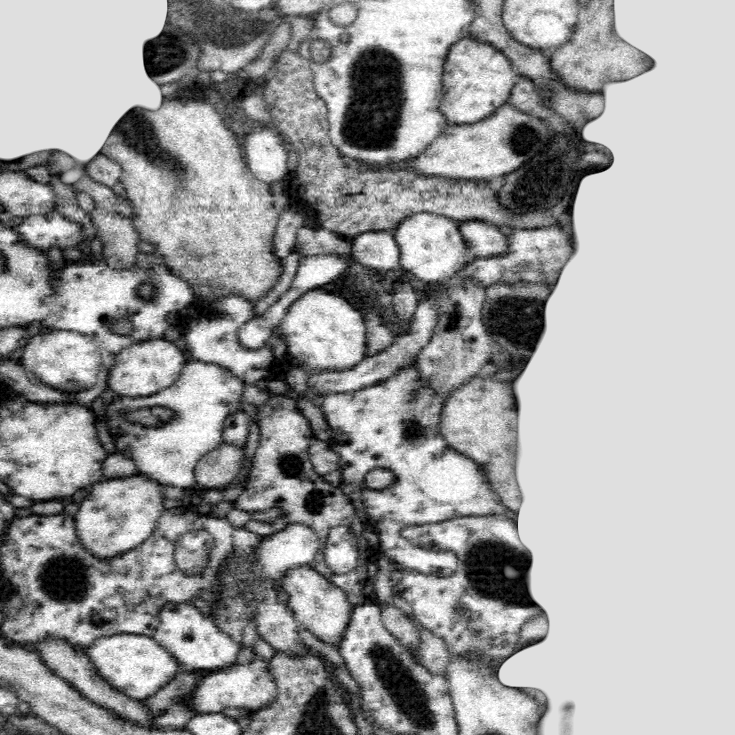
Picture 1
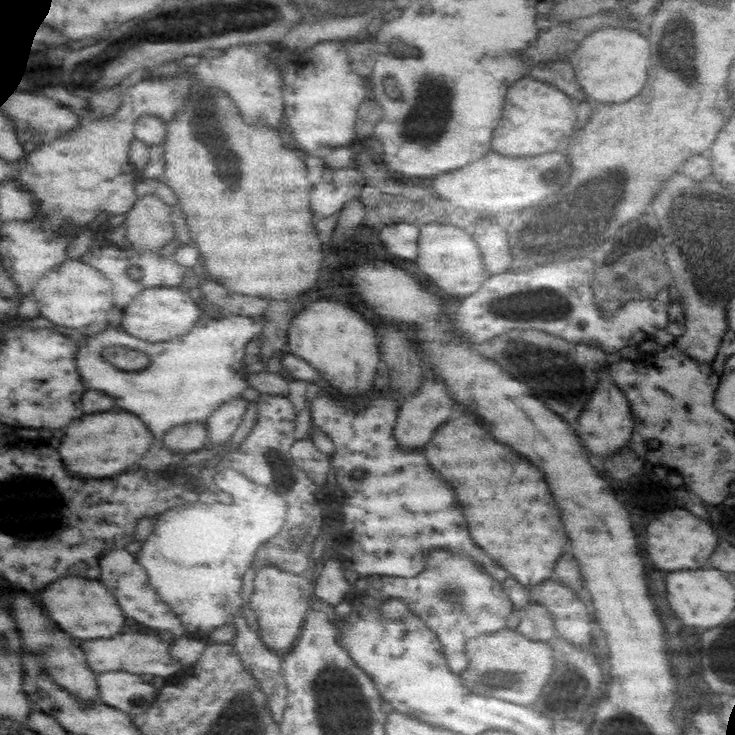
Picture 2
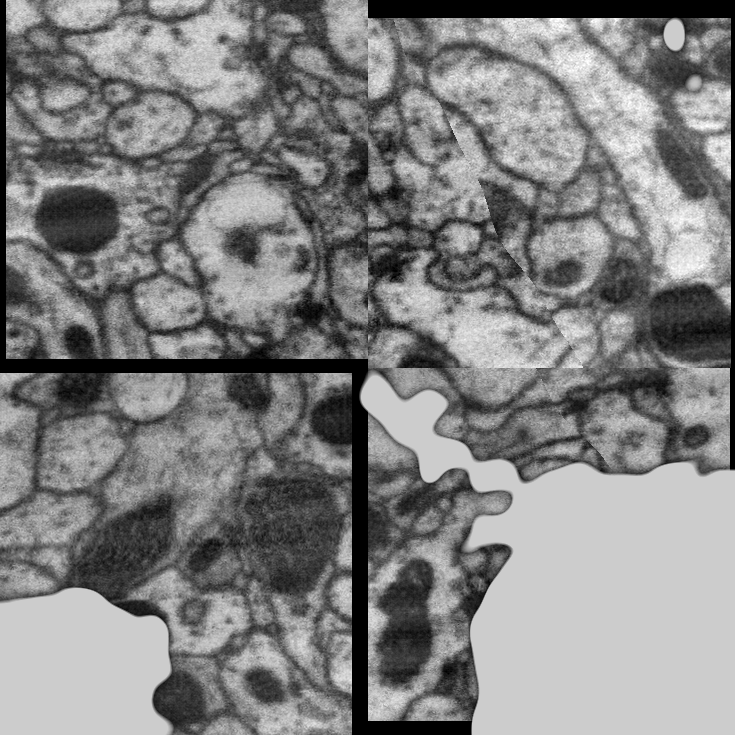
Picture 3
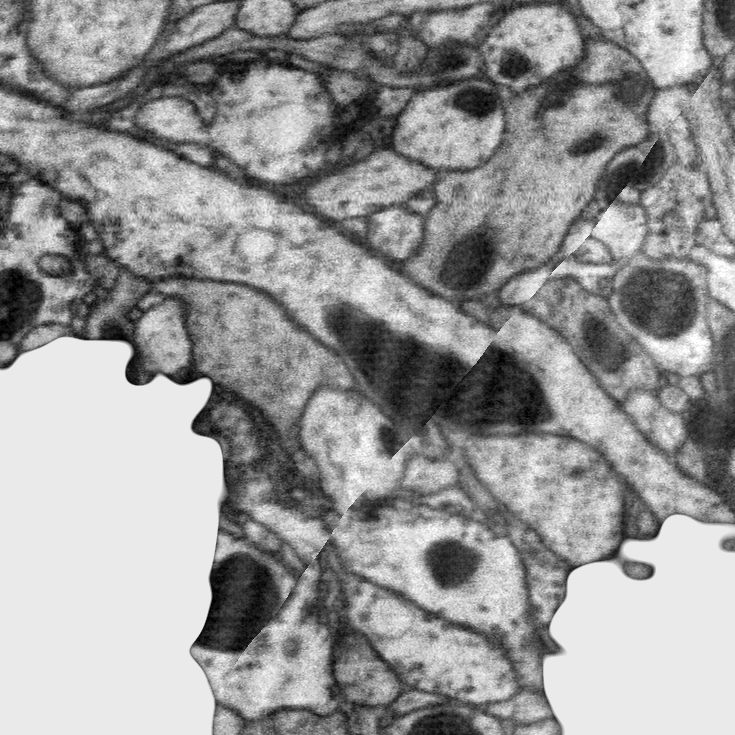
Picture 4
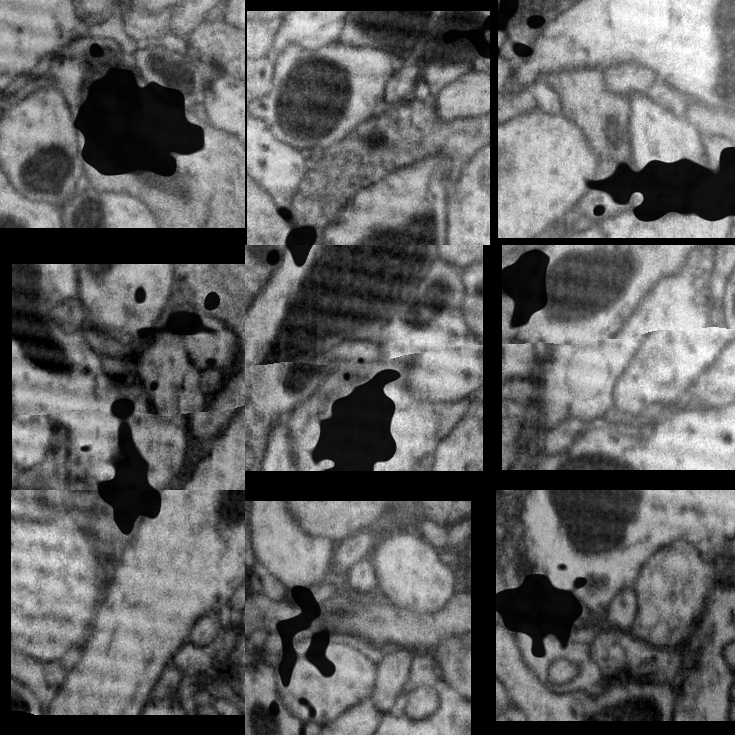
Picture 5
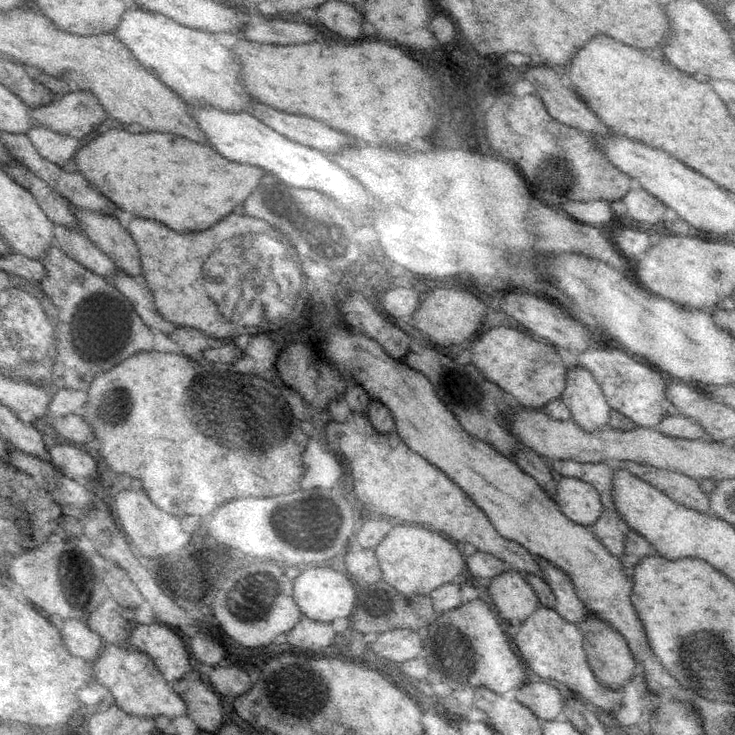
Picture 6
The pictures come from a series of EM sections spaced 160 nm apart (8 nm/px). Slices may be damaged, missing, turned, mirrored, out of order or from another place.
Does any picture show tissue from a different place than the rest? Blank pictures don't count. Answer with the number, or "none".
6

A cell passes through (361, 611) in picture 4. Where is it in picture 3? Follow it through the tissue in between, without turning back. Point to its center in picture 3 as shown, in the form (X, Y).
(481, 328)

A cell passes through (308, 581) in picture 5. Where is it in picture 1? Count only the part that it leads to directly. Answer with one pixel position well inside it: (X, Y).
(149, 367)

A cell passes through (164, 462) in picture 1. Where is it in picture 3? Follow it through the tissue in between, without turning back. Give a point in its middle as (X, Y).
(210, 61)

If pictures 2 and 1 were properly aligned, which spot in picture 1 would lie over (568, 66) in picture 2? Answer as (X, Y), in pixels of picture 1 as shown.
(498, 30)

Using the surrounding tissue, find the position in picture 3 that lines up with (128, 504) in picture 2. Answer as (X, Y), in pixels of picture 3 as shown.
(178, 193)

